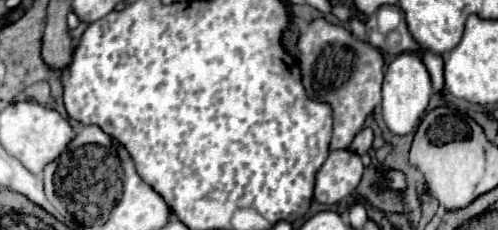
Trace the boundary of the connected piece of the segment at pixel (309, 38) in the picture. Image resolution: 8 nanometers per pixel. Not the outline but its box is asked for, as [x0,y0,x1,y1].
[299,19,383,149]

